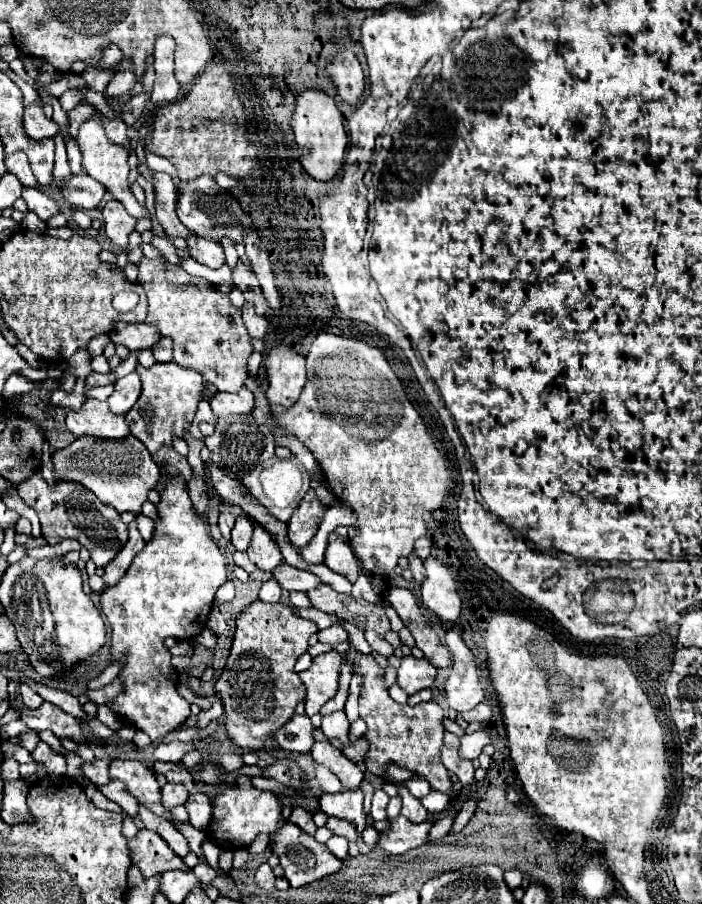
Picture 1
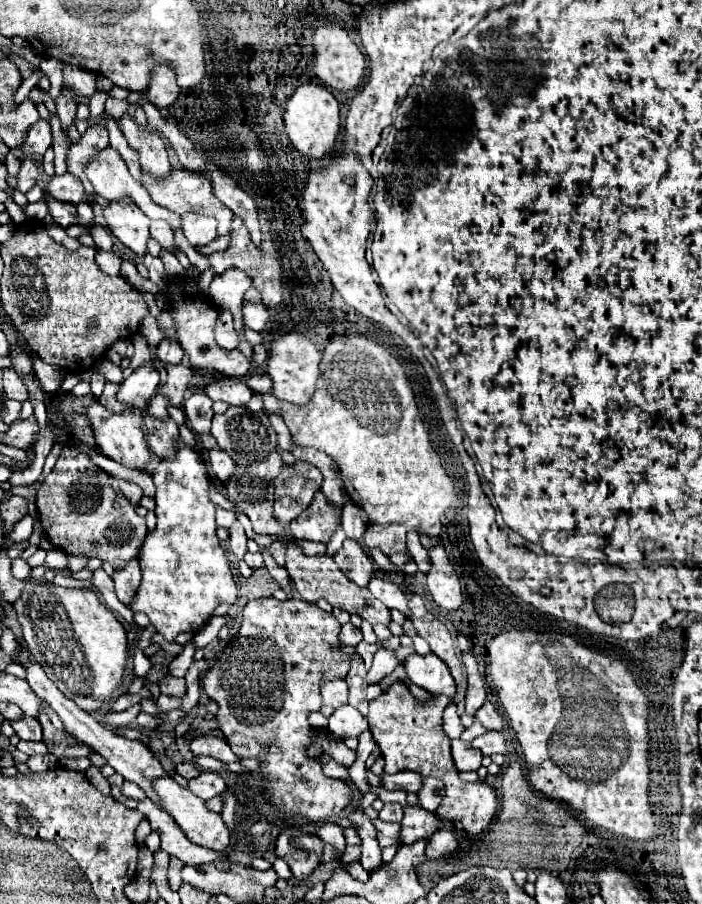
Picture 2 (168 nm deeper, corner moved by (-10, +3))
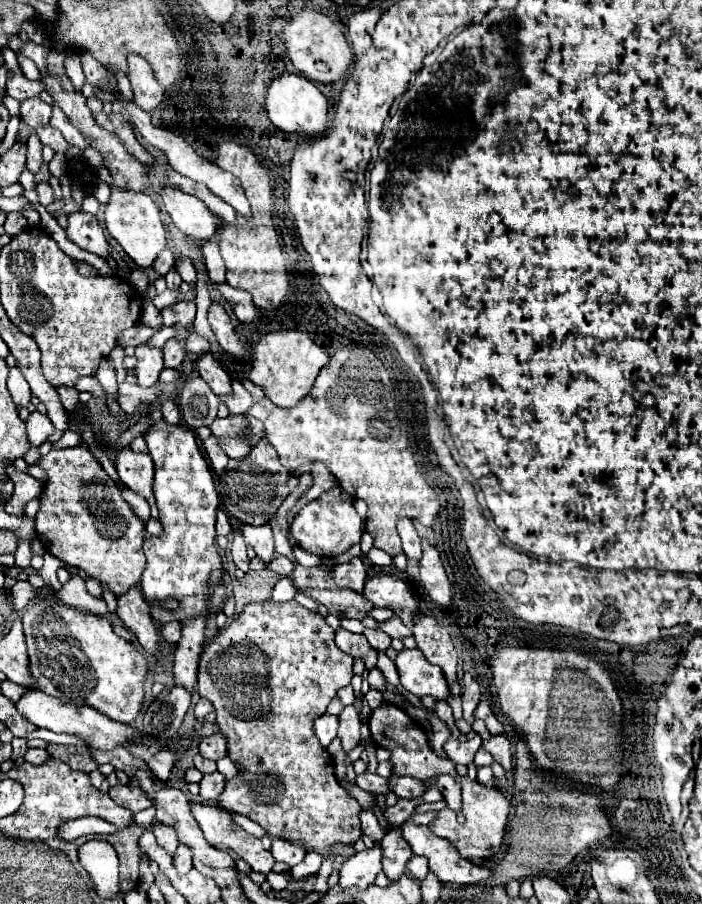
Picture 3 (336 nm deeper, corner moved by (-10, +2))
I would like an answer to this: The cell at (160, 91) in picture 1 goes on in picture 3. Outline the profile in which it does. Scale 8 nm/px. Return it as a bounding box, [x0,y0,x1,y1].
[127,54,163,112]

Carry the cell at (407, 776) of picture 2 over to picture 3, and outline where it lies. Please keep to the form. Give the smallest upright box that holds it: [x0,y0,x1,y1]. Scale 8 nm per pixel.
[355,772,389,794]

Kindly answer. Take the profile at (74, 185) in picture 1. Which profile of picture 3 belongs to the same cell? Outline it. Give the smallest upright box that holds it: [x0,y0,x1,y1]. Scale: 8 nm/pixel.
[37,182,53,206]

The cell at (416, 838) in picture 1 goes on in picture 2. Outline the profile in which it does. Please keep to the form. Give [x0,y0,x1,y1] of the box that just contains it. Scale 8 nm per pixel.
[373,819,401,847]

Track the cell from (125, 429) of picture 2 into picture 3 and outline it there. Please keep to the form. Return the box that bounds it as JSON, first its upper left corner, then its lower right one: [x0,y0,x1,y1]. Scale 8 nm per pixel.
[117,448,153,498]

